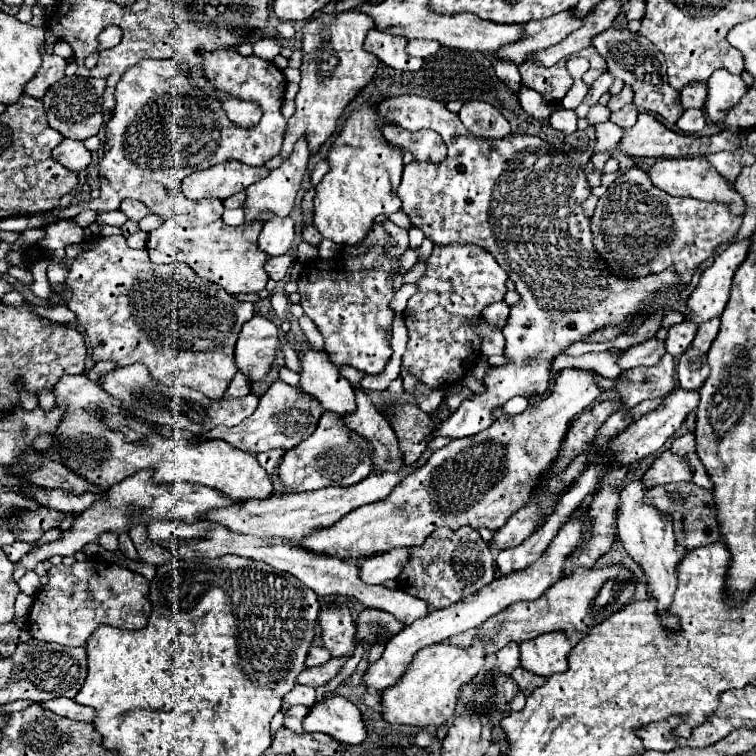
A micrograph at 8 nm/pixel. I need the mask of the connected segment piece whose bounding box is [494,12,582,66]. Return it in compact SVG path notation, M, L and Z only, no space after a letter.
M560 12L544 20L528 22L524 24L524 38L520 38L520 42L514 42L512 46L502 46L498 52L494 52L494 56L508 58L508 62L516 62L520 66L528 60L528 54L554 46L580 26L582 20L570 12Z

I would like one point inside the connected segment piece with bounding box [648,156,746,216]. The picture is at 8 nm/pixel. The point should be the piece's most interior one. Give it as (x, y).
(696, 177)

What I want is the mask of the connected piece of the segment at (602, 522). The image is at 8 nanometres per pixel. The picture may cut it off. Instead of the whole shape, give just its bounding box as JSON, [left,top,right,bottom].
[564,466,630,578]

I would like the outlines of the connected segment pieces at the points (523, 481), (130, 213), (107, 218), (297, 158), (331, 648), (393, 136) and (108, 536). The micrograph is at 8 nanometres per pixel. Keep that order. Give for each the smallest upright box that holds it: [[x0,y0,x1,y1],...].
[[298,368,600,560],[120,200,152,222],[100,210,128,228],[244,138,308,224],[320,606,354,658],[382,126,446,162],[98,532,118,552]]

